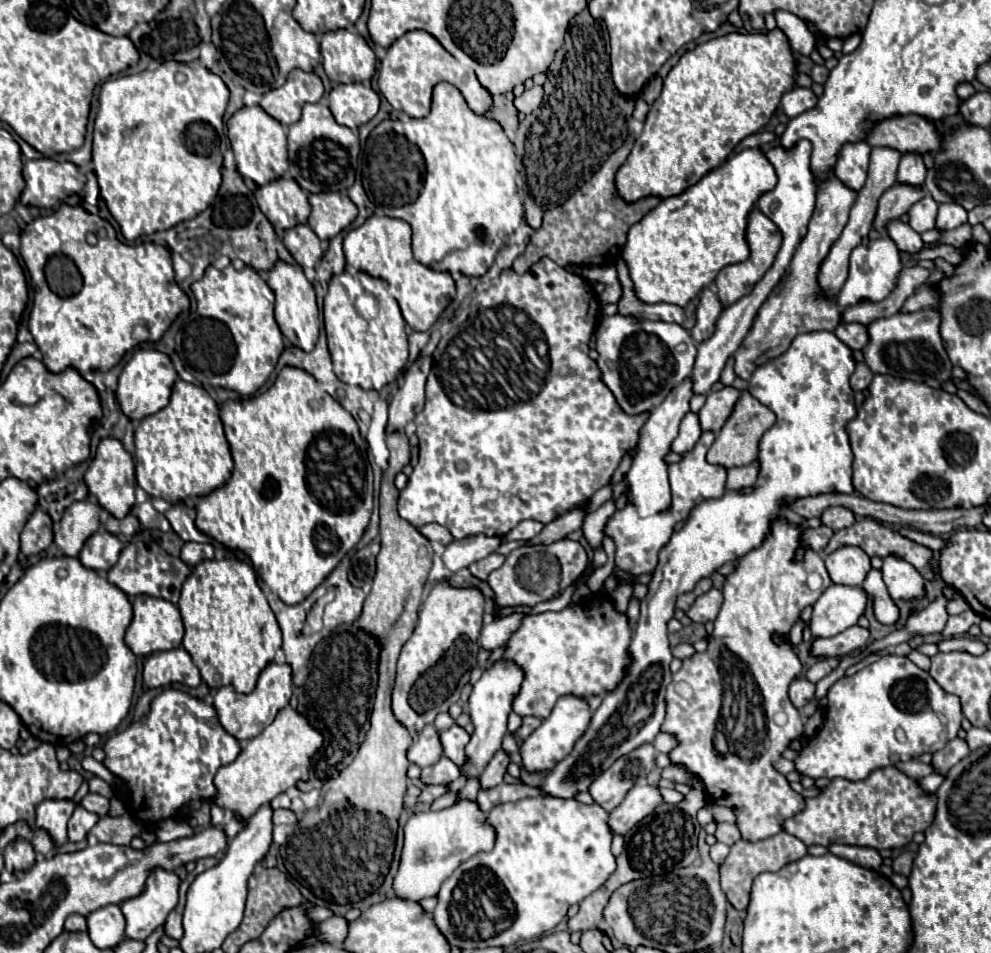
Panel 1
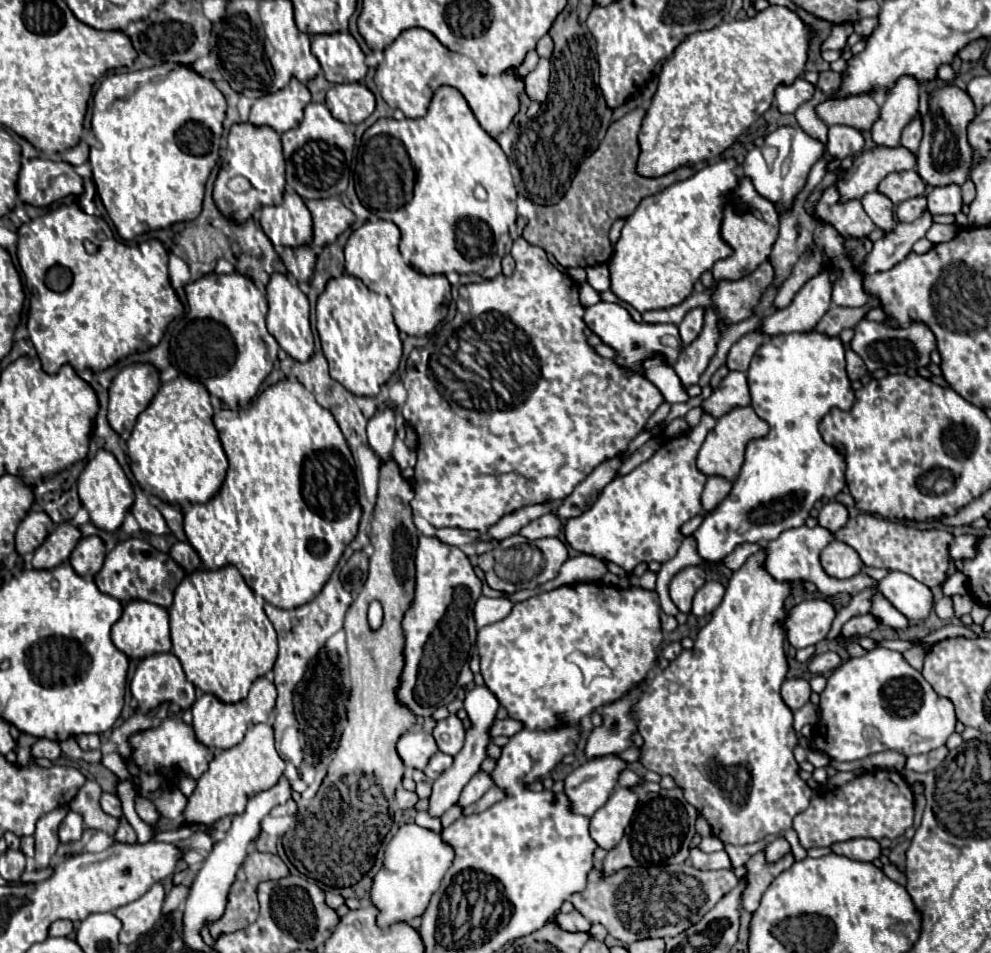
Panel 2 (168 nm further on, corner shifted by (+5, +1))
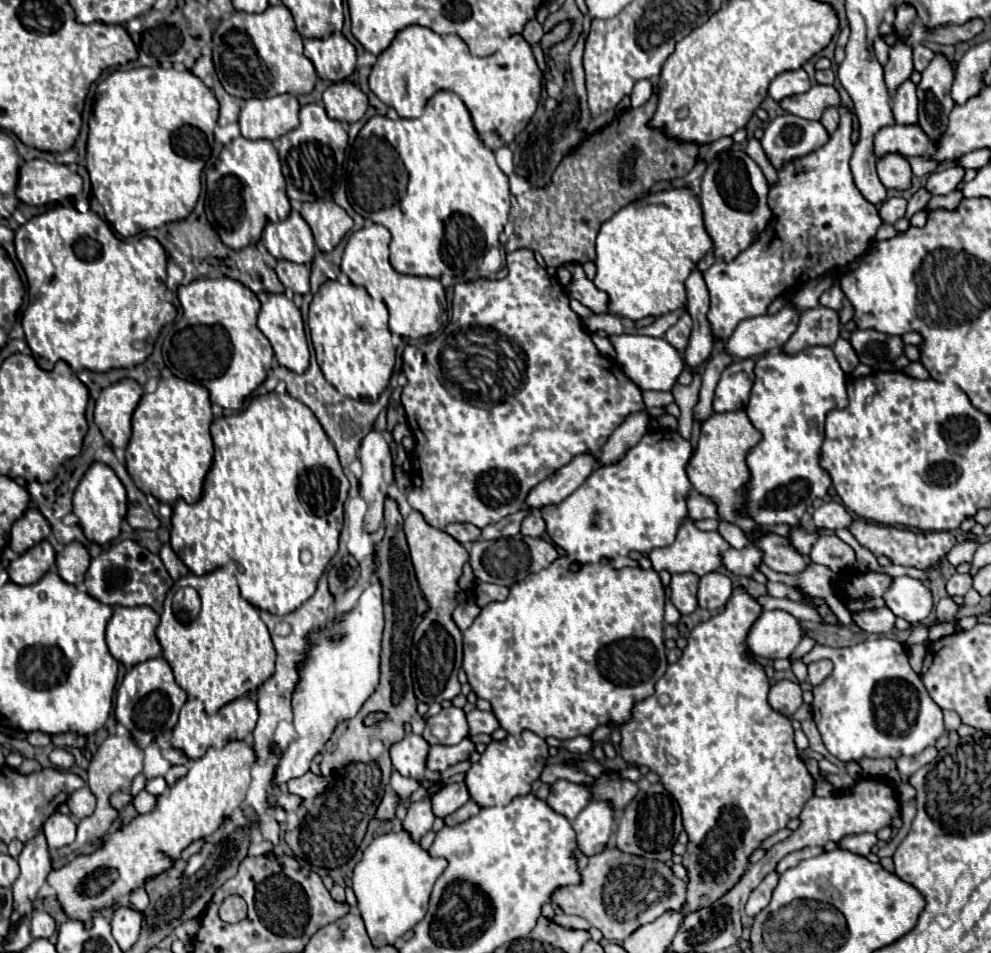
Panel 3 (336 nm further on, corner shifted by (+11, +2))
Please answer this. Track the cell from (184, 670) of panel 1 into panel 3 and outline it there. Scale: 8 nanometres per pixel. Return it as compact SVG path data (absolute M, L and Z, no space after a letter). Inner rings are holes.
M159 656L159 658L151 658L147 662L133 666L125 674L125 678L117 690L115 718L123 728L127 728L127 732L135 740L135 744L139 748L145 748L155 740L157 734L167 734L175 726L179 710L185 702L187 702L185 690L181 686L177 686L171 666Z

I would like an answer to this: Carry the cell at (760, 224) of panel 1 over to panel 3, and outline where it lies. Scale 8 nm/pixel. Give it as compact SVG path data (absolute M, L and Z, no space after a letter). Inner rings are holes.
M727 148L719 152L705 168L701 176L701 210L705 228L713 240L713 252L719 260L733 260L745 248L749 248L759 232L773 218L767 206L769 182L765 180L761 168L743 150Z

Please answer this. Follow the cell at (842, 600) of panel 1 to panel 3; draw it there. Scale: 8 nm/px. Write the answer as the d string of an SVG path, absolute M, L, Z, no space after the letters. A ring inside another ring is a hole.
M783 610L761 612L747 634L747 648L757 658L789 658L799 640L803 638L803 630L795 616Z

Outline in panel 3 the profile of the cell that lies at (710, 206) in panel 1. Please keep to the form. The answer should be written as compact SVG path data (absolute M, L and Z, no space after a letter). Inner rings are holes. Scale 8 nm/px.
M673 188L649 194L637 202L621 208L607 220L597 234L597 276L595 286L607 292L609 312L627 320L641 320L647 316L663 316L685 306L685 280L697 268L697 262L713 248L713 242L703 226L703 212L699 200L687 188Z

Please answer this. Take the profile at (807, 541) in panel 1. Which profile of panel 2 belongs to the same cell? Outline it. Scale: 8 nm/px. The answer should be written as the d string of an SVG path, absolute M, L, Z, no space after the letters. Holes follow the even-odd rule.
M817 525L813 529L809 527L797 527L797 529L787 529L779 535L779 539L771 541L765 545L767 549L767 571L775 577L775 579L795 579L795 581L811 581L817 585L817 589L825 595L835 595L835 593L849 593L851 597L859 595L863 589L871 587L875 581L863 573L851 577L849 581L839 581L839 579L829 579L829 575L823 571L823 567L819 567L819 553L829 545L829 541L833 539L833 533L827 531L825 527Z

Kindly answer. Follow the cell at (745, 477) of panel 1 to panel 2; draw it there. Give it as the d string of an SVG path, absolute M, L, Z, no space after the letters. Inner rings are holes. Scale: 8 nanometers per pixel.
M711 475L707 479L707 485L705 485L705 491L703 491L703 497L701 497L703 509L705 511L715 509L717 503L731 491L731 485L733 485L733 481L725 479L725 477L719 477L719 475Z

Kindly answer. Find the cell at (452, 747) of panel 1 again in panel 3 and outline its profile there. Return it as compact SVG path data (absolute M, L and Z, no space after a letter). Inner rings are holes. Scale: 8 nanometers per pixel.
M443 708L437 716L427 718L423 738L429 744L459 744L469 734L469 726L465 720L463 708Z

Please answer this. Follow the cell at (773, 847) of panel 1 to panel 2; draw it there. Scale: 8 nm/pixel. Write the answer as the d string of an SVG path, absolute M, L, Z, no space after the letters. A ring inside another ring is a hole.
M765 849L751 855L749 861L745 863L745 889L741 893L741 905L745 911L753 913L757 907L759 907L759 901L761 901L761 895L763 891L769 887L769 883L785 869L789 869L793 865L793 855L787 853L785 857L781 857L779 861L775 863L769 863L765 859Z

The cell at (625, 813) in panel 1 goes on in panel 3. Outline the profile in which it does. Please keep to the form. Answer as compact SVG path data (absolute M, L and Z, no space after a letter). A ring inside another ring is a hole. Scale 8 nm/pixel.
M589 802L573 822L577 834L577 848L589 858L611 842L613 810L607 802Z

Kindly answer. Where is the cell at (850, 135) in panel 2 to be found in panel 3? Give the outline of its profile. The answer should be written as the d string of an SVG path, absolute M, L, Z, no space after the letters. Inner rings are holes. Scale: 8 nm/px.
M825 108L823 110L823 116L821 116L821 124L831 134L837 128L837 124L839 124L839 112L837 112L837 108Z

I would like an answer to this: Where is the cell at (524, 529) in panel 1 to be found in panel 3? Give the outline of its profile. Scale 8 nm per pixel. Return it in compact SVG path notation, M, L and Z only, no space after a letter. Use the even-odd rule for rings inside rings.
M535 510L535 512L531 512L531 514L523 520L521 534L523 534L523 536L541 536L543 532L545 532L545 522L543 522L541 514Z

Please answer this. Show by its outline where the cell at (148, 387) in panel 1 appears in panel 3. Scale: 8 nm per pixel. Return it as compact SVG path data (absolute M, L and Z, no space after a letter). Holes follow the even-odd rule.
M119 380L105 388L95 404L95 424L113 448L125 448L131 438L131 414L143 390L135 380Z

